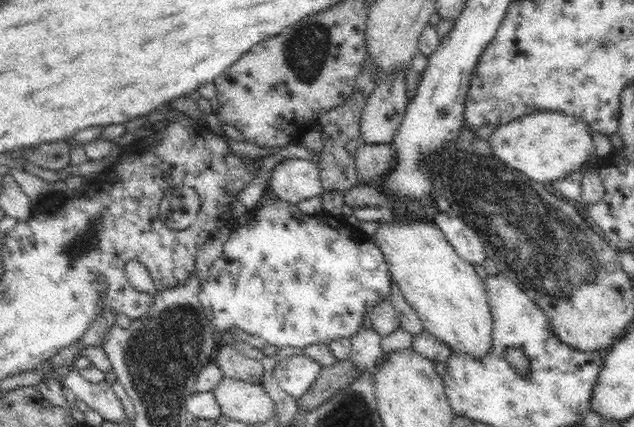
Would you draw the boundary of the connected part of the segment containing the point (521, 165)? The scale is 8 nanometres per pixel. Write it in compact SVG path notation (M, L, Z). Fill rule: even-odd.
M537 112L499 125L488 138L491 156L508 169L522 173L527 179L541 184L561 180L567 174L587 165L589 152L594 148L589 138L589 128L580 118L560 112Z

